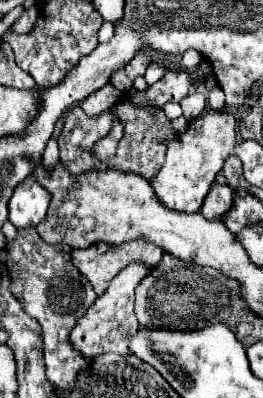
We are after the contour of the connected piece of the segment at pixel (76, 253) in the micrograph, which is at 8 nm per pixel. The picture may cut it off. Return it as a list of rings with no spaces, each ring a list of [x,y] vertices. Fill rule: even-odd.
[[[142,239],[128,241],[122,245],[108,245],[98,241],[86,249],[74,249],[72,259],[74,259],[74,265],[82,271],[82,275],[90,279],[90,283],[94,285],[94,291],[102,295],[108,289],[110,281],[124,267],[138,261],[154,269],[162,259],[162,253],[164,251],[160,247],[146,243]]]

